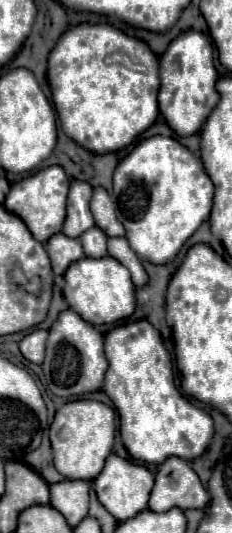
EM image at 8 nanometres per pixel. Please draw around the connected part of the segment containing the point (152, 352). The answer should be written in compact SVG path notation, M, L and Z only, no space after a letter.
M145 319L115 327L105 335L104 352L108 368L102 389L119 411L119 433L129 455L149 465L161 465L167 457L173 457L173 455L185 461L193 461L201 457L207 451L213 437L213 419L203 409L193 407L193 403L189 403L175 387L171 355L167 353L159 331Z

